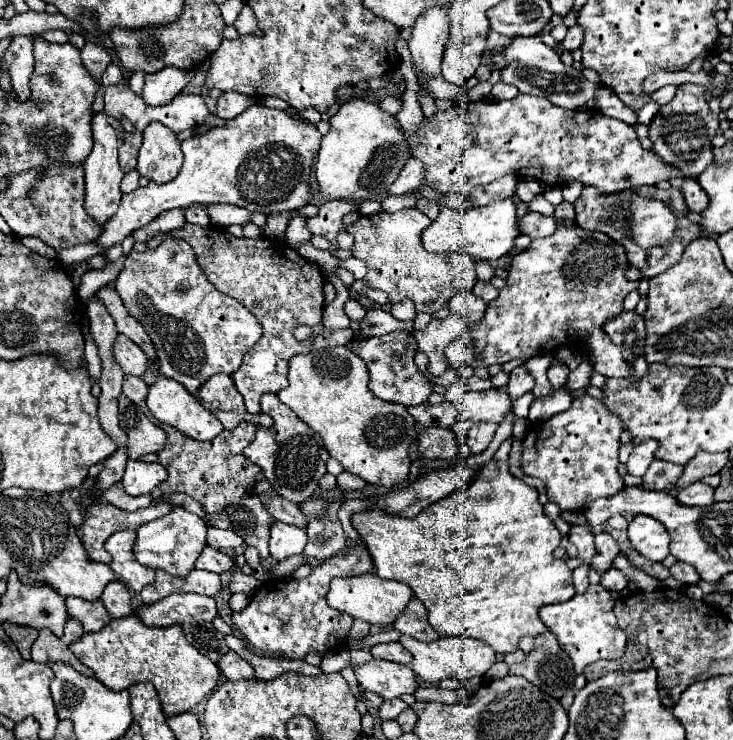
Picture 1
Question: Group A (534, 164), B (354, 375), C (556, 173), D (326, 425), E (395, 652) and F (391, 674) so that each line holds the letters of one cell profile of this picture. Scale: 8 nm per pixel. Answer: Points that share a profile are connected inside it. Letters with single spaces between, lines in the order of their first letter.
A C
B D
E
F

